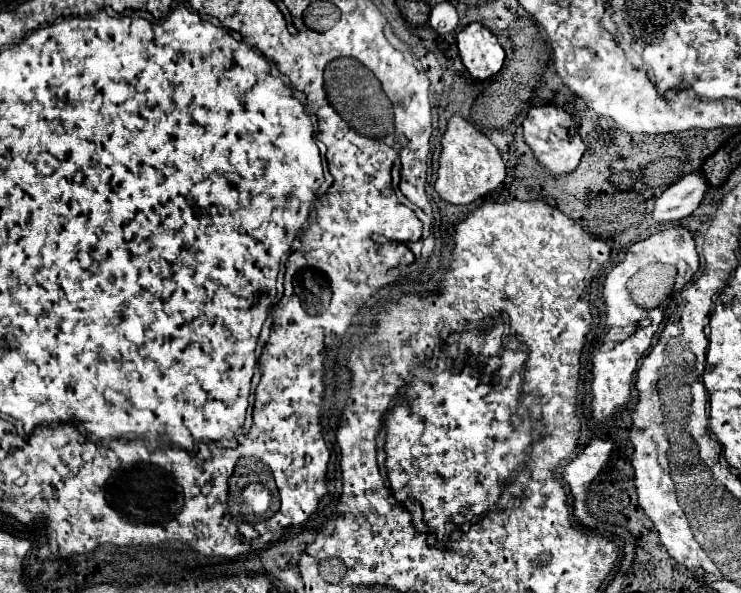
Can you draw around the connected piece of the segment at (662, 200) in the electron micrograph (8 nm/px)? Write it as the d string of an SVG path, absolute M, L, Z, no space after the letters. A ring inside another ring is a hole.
M700 171L684 175L658 197L654 207L654 219L658 223L674 223L688 217L702 203L706 189L708 181Z

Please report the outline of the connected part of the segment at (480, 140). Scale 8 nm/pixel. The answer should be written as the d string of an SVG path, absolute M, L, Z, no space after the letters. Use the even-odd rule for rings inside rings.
M454 113L448 121L446 133L442 137L442 153L438 163L440 165L438 165L436 193L444 201L454 205L468 205L476 199L482 199L484 195L494 191L506 177L506 167L502 163L496 145L458 113Z

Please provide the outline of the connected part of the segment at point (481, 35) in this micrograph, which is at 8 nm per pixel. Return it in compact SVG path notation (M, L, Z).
M470 23L458 33L457 47L466 69L478 81L494 77L506 58L496 35L480 23Z

